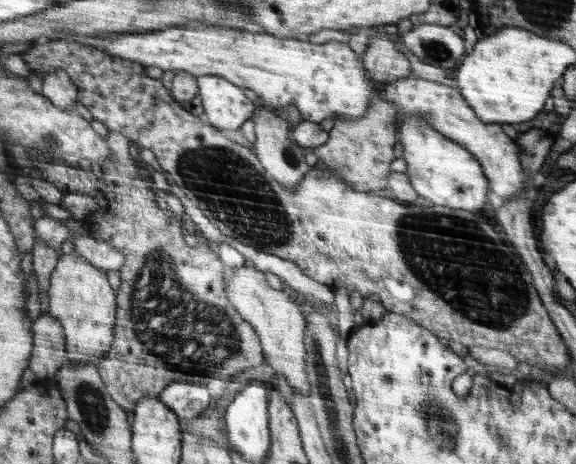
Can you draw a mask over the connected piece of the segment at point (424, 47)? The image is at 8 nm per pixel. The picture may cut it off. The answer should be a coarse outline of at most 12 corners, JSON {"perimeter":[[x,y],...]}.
{"perimeter":[[440,24],[414,26],[401,40],[420,62],[457,67],[469,50]]}

